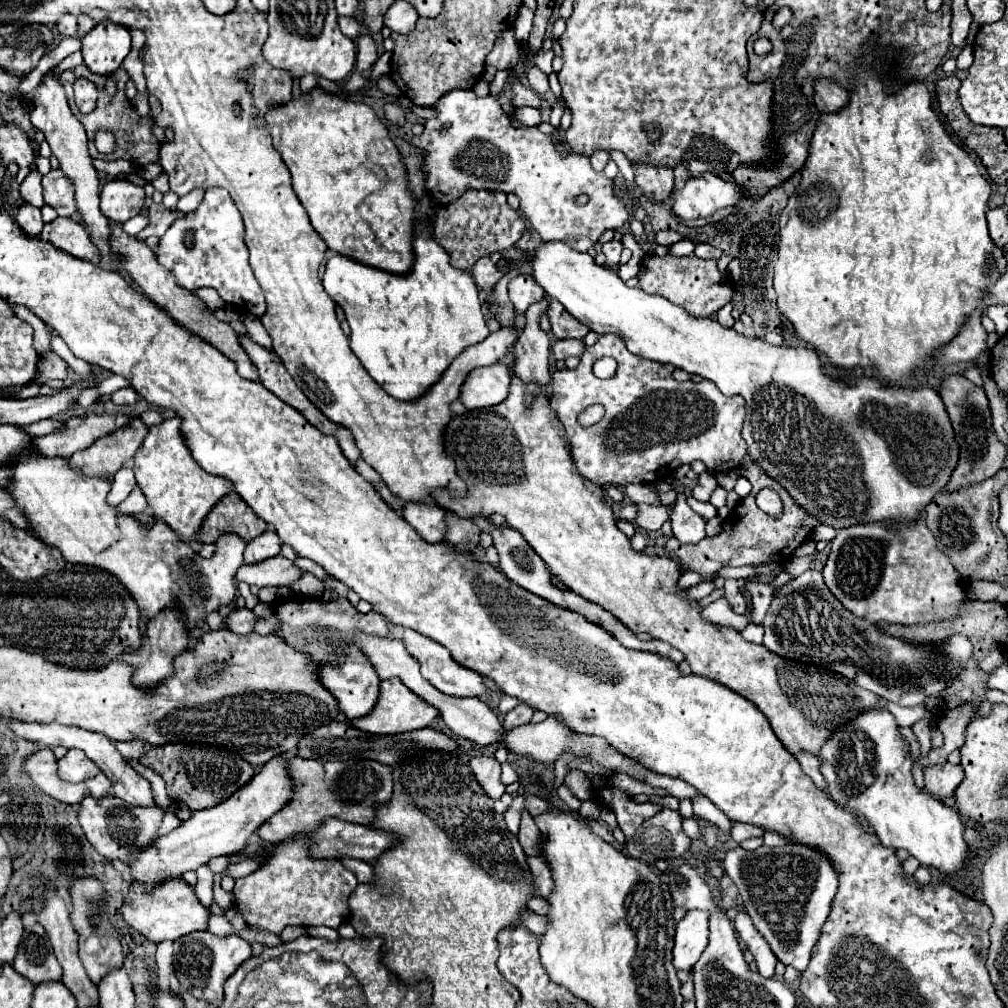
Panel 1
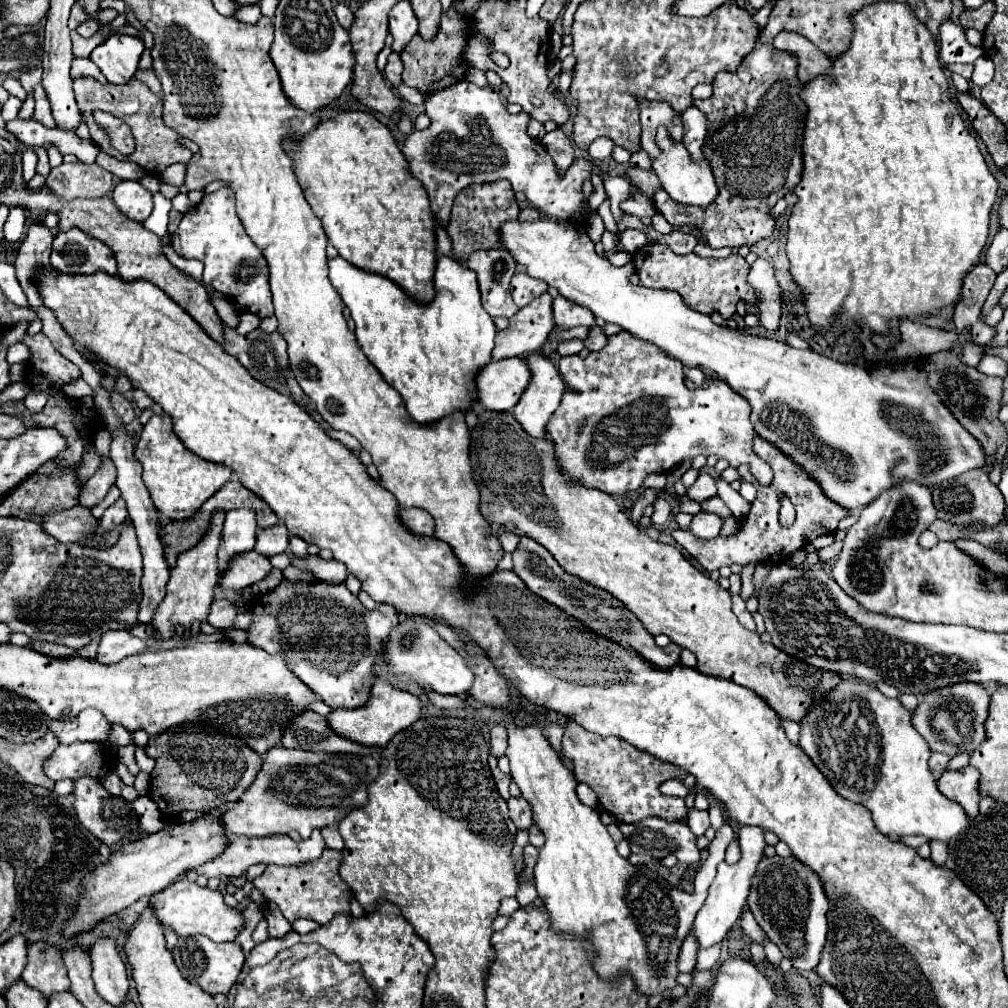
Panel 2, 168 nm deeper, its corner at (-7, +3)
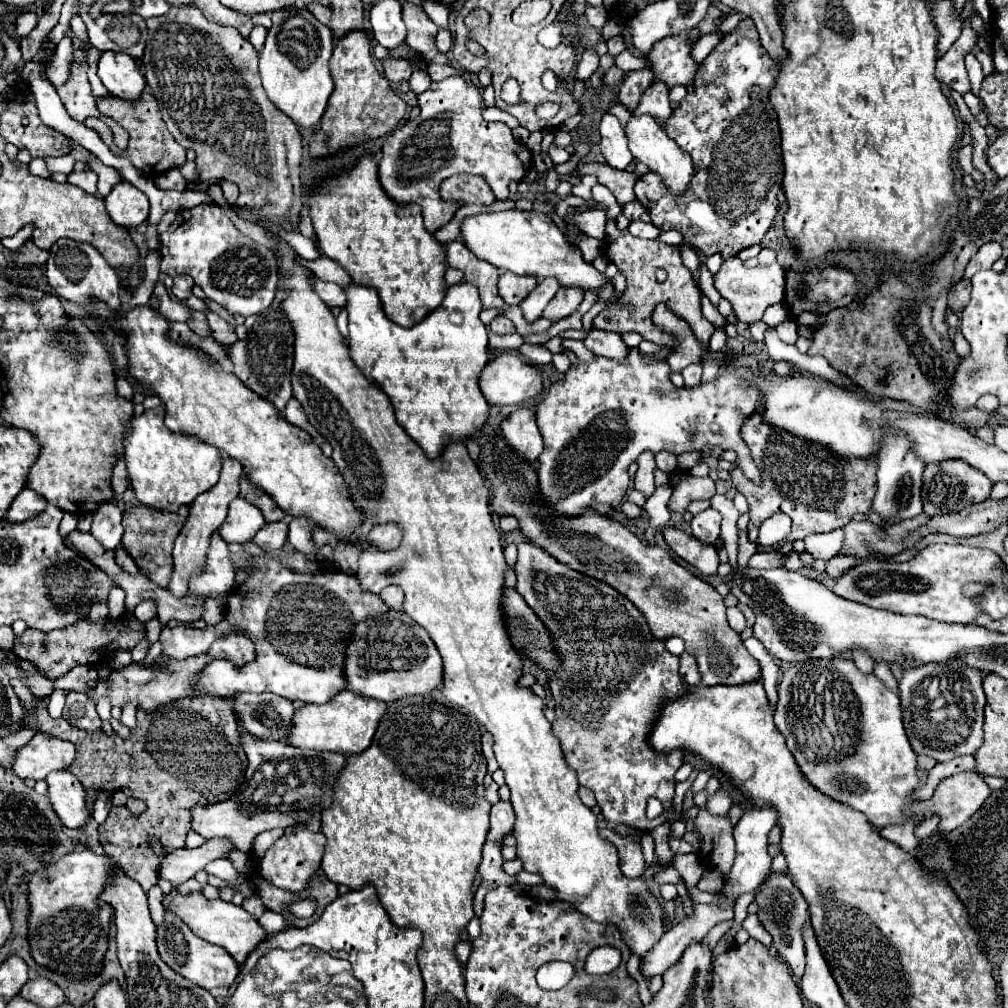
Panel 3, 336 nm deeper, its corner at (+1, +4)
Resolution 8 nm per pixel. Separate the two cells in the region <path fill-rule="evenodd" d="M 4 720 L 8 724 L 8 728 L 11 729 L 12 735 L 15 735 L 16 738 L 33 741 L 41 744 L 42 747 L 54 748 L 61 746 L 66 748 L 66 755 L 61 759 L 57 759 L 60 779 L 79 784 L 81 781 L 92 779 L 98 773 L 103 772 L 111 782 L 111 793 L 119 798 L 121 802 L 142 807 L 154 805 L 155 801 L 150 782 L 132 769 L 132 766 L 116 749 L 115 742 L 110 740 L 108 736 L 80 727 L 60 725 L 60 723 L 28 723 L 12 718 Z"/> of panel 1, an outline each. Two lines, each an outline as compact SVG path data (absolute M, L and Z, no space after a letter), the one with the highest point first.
M4 719L8 724L8 728L11 729L12 735L16 738L25 739L25 741L33 741L37 744L41 744L42 747L65 747L67 749L80 749L84 751L87 757L103 772L111 782L111 793L116 798L119 798L121 802L126 802L133 806L147 807L154 805L153 791L150 786L150 782L144 777L140 776L132 766L128 764L127 760L116 749L115 742L110 740L106 735L88 731L80 727L60 725L60 723L28 723L24 721L17 721L14 719Z
M67 749L66 755L57 759L60 779L79 784L101 773L100 767L86 756L80 749Z

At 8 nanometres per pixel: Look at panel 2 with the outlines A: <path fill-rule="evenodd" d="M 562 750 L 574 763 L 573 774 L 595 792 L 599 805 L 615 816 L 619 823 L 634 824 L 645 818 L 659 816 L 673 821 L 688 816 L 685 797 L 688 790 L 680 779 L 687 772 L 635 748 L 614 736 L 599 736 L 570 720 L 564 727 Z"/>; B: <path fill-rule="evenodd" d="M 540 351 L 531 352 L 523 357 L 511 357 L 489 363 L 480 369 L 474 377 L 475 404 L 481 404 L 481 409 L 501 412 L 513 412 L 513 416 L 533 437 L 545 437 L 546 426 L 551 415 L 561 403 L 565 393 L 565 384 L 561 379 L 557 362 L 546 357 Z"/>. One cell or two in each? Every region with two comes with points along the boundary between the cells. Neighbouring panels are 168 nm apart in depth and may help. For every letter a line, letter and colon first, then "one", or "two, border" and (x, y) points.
A: two, border (679, 779), (675, 777), (666, 779), (658, 789), (662, 794), (677, 795), (684, 799)
B: two, border (524, 359), (530, 371), (530, 378), (512, 410)

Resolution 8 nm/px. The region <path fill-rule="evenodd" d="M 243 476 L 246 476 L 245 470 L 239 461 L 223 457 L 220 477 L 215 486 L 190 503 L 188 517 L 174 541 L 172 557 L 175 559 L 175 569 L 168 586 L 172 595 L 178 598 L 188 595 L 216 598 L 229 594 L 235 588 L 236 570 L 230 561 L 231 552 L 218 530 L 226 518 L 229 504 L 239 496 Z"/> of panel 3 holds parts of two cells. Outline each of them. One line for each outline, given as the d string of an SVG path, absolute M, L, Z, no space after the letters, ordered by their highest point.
M223 457L220 477L215 486L195 497L190 503L188 517L174 541L175 549L173 549L172 557L175 559L175 569L173 569L173 577L168 586L172 595L178 598L188 596L190 577L203 571L211 535L223 524L231 501L239 496L240 481L243 476L246 476L245 470L239 461L231 459L231 457Z
M219 531L211 535L204 569L192 575L188 583L188 595L216 598L229 594L235 588L236 570L230 561L231 552Z

